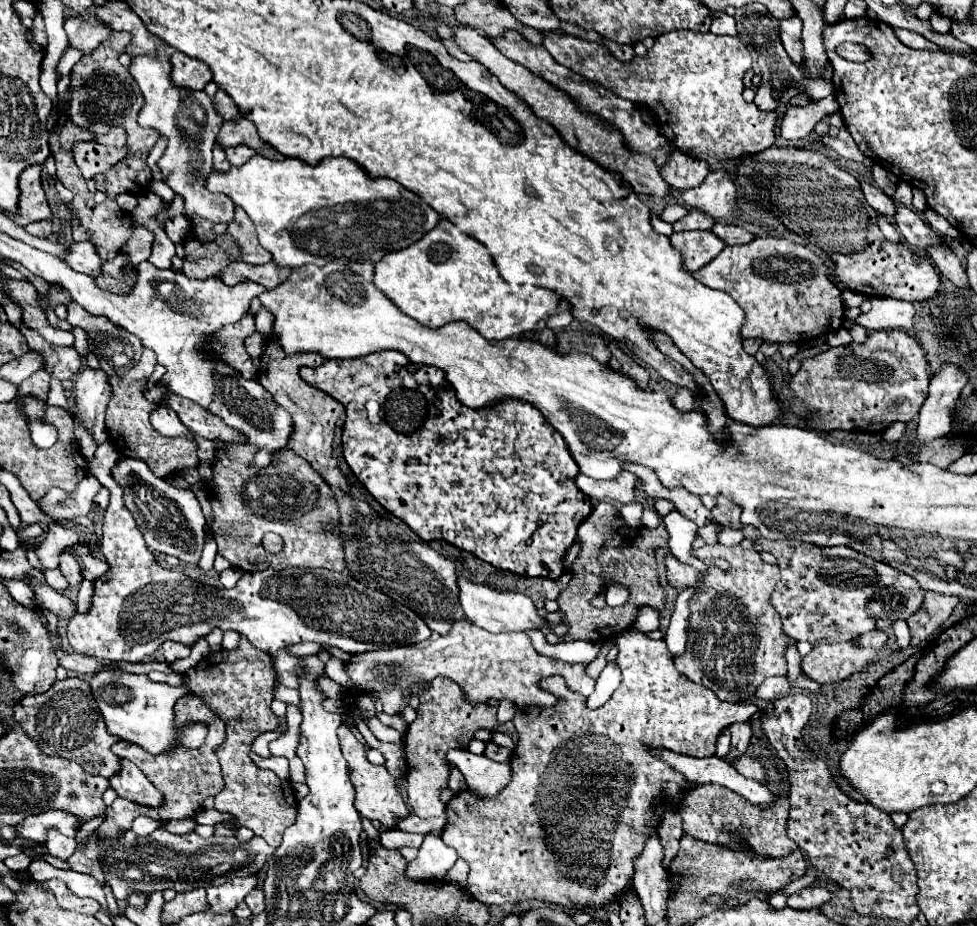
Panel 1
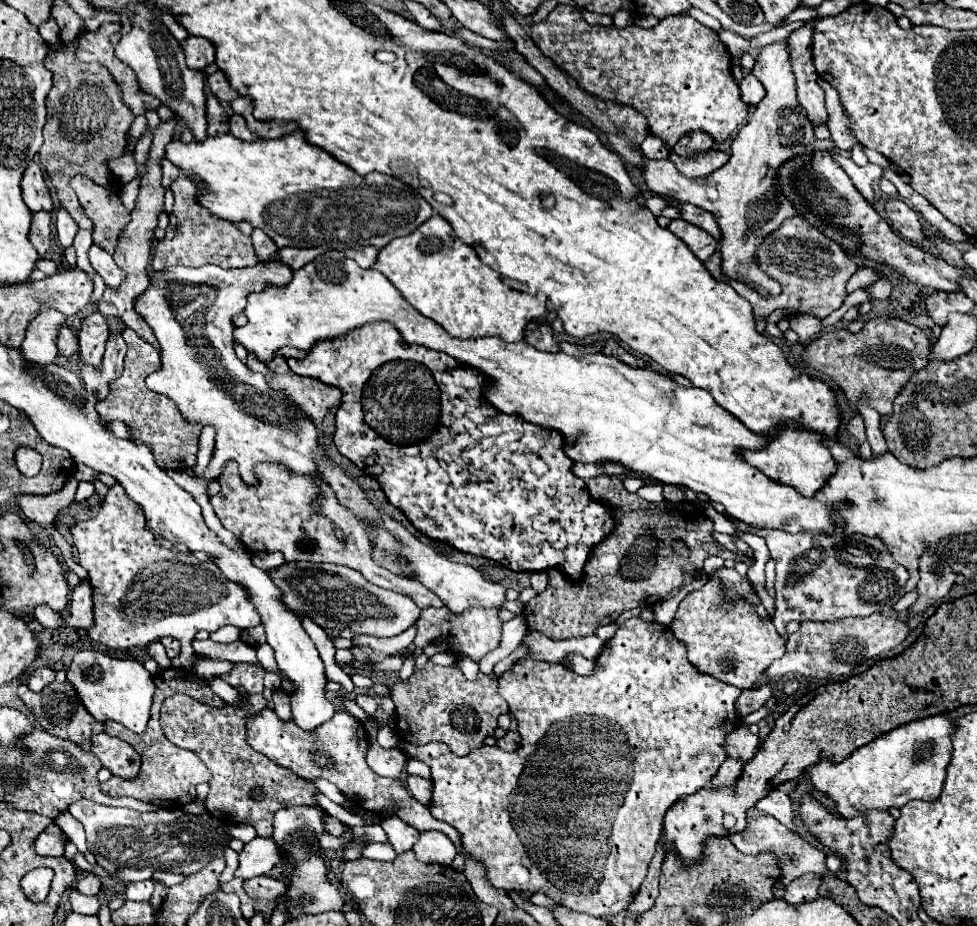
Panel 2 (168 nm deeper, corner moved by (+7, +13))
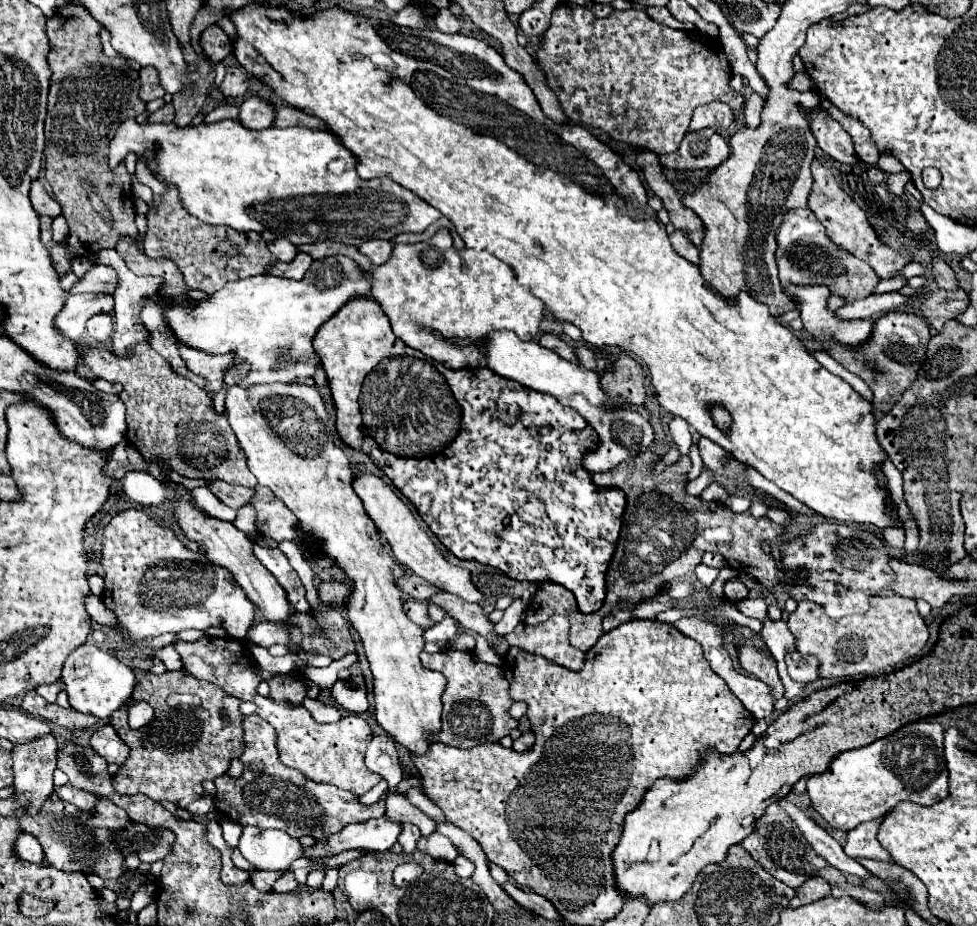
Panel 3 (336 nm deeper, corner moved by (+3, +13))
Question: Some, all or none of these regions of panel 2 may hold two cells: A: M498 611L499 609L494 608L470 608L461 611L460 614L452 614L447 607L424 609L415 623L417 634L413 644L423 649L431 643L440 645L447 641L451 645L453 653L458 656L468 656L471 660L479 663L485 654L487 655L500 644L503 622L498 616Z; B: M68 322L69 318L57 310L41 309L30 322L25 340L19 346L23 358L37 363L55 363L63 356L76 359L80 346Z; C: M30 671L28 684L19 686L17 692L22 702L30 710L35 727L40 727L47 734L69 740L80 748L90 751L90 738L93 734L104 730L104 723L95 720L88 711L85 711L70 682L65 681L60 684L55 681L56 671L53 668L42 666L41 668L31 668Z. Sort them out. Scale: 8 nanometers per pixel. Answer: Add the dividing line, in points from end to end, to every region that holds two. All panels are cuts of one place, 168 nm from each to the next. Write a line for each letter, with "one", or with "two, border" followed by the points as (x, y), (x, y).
A: one
B: two, border (66, 325), (58, 332), (59, 357)
C: two, border (55, 681), (51, 681), (38, 692), (31, 689), (27, 684)

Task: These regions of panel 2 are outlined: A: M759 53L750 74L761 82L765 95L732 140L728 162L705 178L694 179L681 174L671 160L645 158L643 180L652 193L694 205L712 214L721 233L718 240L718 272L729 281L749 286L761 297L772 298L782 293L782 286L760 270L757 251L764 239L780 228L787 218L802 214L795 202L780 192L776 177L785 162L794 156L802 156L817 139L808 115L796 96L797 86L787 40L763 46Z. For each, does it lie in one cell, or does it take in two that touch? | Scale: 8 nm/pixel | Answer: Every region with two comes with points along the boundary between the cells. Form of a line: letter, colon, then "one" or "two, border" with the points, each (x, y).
A: one

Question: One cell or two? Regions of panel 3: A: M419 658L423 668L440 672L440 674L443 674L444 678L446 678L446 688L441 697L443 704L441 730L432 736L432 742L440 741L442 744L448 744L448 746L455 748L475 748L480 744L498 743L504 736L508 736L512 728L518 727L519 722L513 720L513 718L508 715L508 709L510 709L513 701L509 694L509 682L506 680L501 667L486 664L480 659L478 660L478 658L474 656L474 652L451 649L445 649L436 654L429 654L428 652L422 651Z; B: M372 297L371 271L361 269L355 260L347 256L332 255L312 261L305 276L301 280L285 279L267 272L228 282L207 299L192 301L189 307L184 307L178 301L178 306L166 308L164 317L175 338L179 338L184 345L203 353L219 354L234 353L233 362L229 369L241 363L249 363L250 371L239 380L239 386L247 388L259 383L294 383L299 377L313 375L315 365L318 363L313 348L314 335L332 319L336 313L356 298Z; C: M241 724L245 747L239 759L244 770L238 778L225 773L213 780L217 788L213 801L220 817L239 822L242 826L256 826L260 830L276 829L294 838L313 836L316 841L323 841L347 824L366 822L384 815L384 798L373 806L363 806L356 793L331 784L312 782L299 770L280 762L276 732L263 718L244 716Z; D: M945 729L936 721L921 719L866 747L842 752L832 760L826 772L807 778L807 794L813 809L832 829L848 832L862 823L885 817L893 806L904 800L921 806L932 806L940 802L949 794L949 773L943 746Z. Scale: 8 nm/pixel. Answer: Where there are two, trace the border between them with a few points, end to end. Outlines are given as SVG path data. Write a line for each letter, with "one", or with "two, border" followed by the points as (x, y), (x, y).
A: one
B: one
C: one
D: one

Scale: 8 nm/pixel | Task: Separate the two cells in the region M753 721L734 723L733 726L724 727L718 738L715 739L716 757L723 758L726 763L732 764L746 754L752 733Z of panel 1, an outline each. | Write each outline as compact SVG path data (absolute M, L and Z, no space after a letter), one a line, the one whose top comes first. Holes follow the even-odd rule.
M753 721L746 723L734 723L730 726L731 739L730 739L730 749L727 755L724 755L723 761L732 764L741 757L741 755L746 754L747 747L749 747L749 741L754 733L752 733Z
M724 727L718 738L715 739L716 744L716 757L723 758L724 755L727 755L730 749L730 739L731 739L731 730L730 727Z

